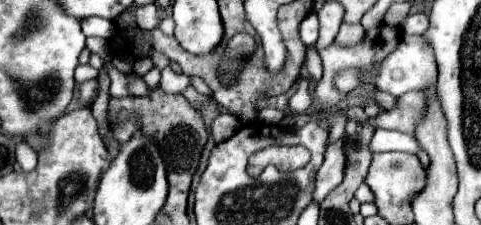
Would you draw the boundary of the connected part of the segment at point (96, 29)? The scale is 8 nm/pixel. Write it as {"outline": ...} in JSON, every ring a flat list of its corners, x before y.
{"outline":[[89,16,89,18,81,18,81,30,85,36,99,36,109,40,113,36,113,22,99,18,99,16]]}

